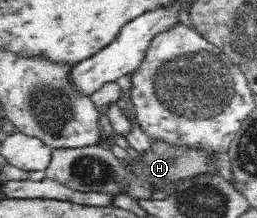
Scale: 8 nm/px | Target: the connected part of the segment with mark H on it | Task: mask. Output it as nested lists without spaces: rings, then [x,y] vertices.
[[[150,138],[150,148],[140,152],[139,157],[129,157],[128,161],[123,161],[116,157],[110,149],[104,149],[99,145],[84,148],[59,148],[53,149],[51,161],[45,173],[48,179],[60,182],[76,192],[104,193],[112,195],[112,198],[125,192],[136,202],[151,201],[156,192],[166,192],[167,197],[169,197],[176,192],[175,188],[182,181],[192,177],[219,175],[218,169],[216,169],[217,153],[202,144],[187,146],[176,142],[164,142],[159,138]]]

